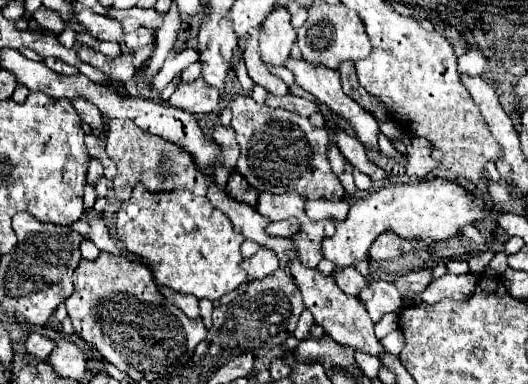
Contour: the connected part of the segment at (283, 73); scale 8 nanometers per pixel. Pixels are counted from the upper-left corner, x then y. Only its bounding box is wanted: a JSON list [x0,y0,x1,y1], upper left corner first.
[267,65,297,87]

